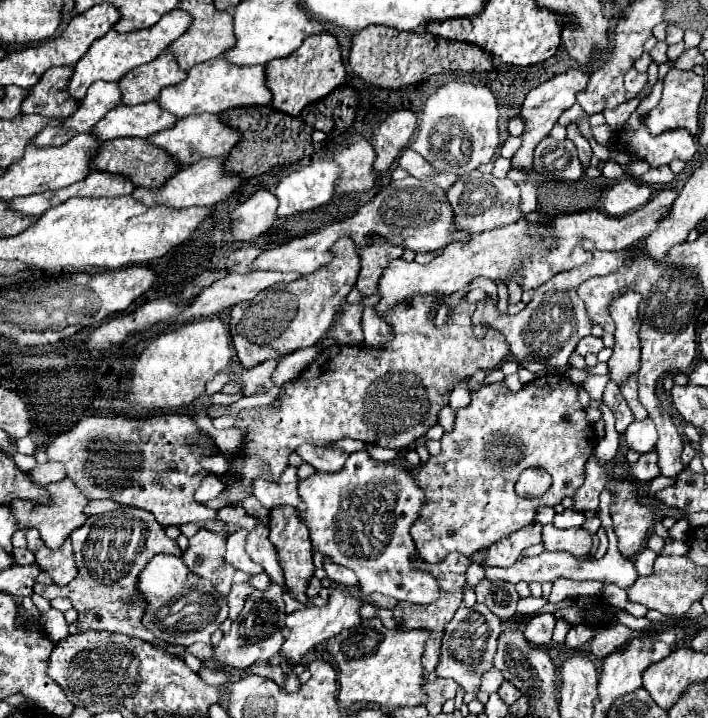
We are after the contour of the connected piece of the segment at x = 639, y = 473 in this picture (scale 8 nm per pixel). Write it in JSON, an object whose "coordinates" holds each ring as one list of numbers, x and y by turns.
{"coordinates":[[648,452,648,454,642,454,638,462,630,464,630,476,638,482,650,482,652,478,656,478,660,474,658,470,658,464,656,464,658,458,654,458,654,452]]}

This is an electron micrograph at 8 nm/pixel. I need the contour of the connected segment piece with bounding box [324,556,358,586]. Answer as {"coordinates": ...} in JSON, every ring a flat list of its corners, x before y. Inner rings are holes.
{"coordinates":[[328,556,324,558,324,570,326,570,328,578,340,586,358,586,358,578,356,578,354,570,332,562,332,558,328,558]]}

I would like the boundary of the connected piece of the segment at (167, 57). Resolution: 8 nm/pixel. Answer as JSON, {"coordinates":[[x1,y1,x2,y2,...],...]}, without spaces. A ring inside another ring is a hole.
{"coordinates":[[162,52,154,62,148,62,146,66,138,66,130,70,124,78,120,78,120,94,124,104,142,104,156,100,160,90,170,84,178,84,186,78,186,72,182,72,172,56,172,52]]}

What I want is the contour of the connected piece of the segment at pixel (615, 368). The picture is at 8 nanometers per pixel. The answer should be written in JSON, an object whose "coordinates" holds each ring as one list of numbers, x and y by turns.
{"coordinates":[[628,290,626,294,610,302,610,316,614,318,616,324,614,332,616,342,608,366,610,366,610,378,614,378,616,384,620,384,626,376,638,372,640,366,640,340,638,340,640,300,642,298,638,296,638,292]]}

